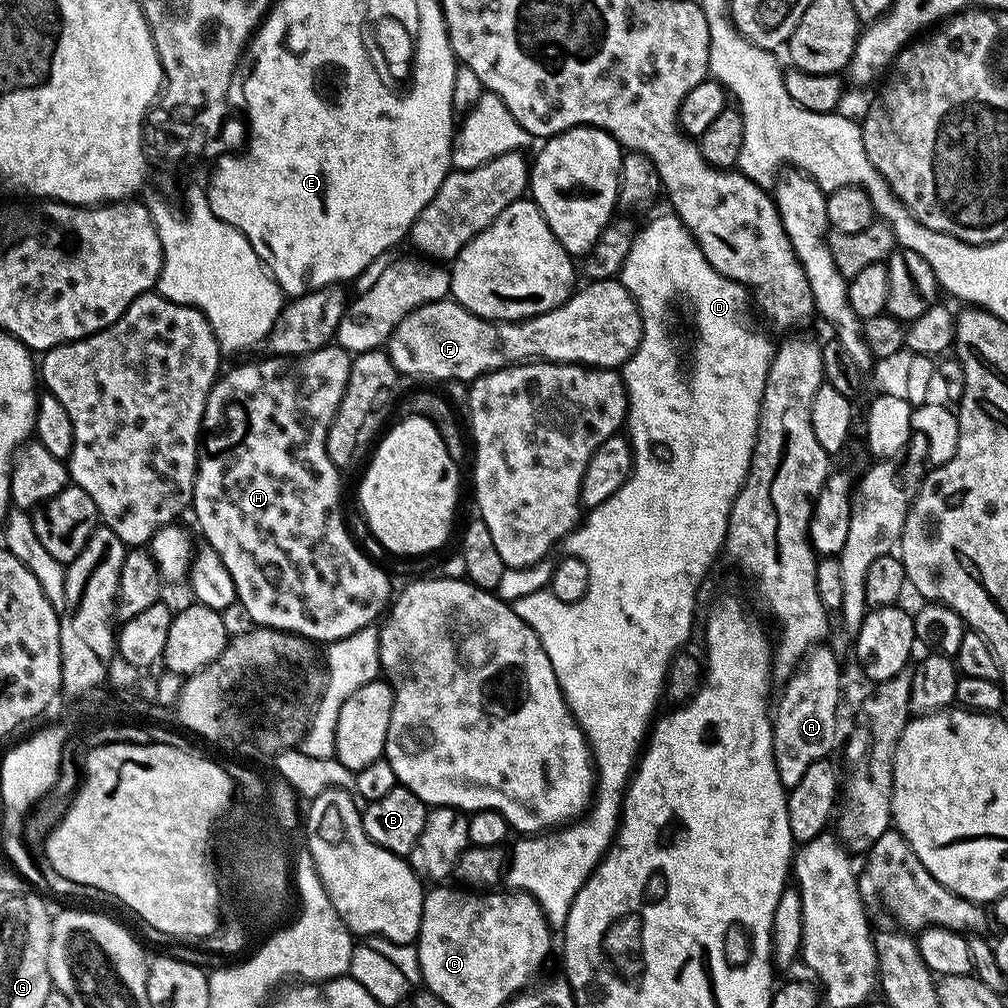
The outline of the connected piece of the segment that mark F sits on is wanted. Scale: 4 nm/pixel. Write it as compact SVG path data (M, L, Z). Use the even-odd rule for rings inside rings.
M619 279L593 280L585 285L554 310L519 322L483 320L451 298L430 302L398 322L386 351L397 373L429 376L432 380L471 382L487 372L537 360L619 369L640 344L642 322L638 306Z

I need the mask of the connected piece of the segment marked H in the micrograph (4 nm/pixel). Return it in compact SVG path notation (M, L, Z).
M325 346L301 356L272 354L267 357L269 360L252 360L249 364L240 364L237 368L230 369L229 372L227 369L217 379L208 396L206 412L207 427L210 426L212 429L209 432L207 429L200 441L196 458L196 481L190 505L191 511L196 511L196 520L200 523L201 534L208 539L205 540L207 547L218 552L218 557L222 558L222 562L229 570L236 587L239 607L244 607L245 614L252 619L251 623L262 628L276 628L279 632L295 632L297 636L303 636L305 640L313 642L341 640L358 630L375 625L390 604L387 574L378 565L371 564L360 553L359 546L352 541L352 536L348 533L347 526L344 525L344 512L340 509L341 473L334 466L334 462L330 462L330 454L326 450L326 438L332 425L332 419L342 402L342 394L348 385L348 377L343 371L332 372L330 349L331 347Z

